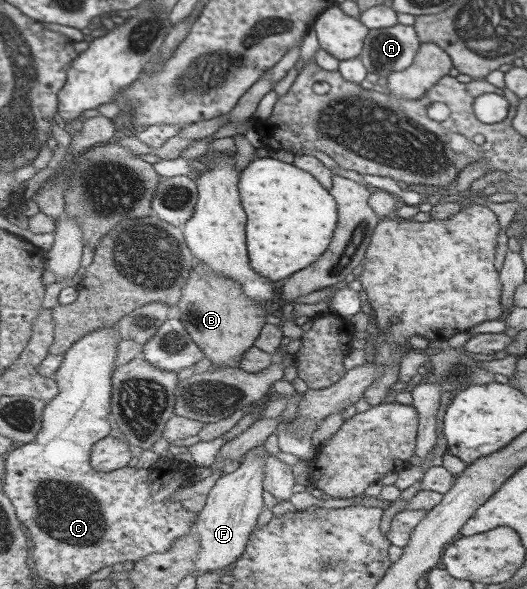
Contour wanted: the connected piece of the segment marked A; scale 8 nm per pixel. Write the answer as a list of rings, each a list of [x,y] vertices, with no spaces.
[[[396,23],[391,27],[368,30],[357,57],[367,73],[377,73],[385,78],[408,67],[419,44],[413,26]]]

